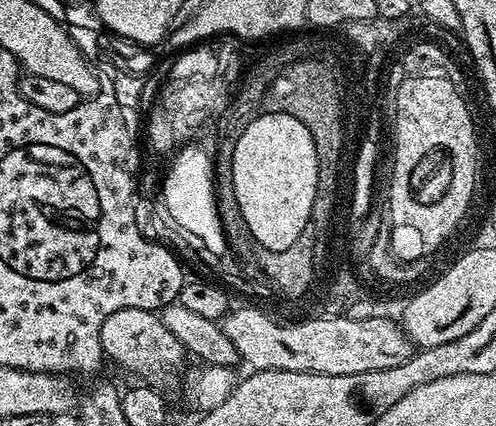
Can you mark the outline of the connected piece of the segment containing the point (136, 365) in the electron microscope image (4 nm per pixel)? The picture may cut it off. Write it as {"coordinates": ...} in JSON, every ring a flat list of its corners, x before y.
{"coordinates":[[127,309,126,311,114,311,106,323,100,328,102,335,102,347,105,358,132,373,137,373,137,378,147,379,152,383,164,381,172,377,180,368,185,368,184,359,186,352,182,343,174,339,174,335,162,323,159,312,150,309]]}

